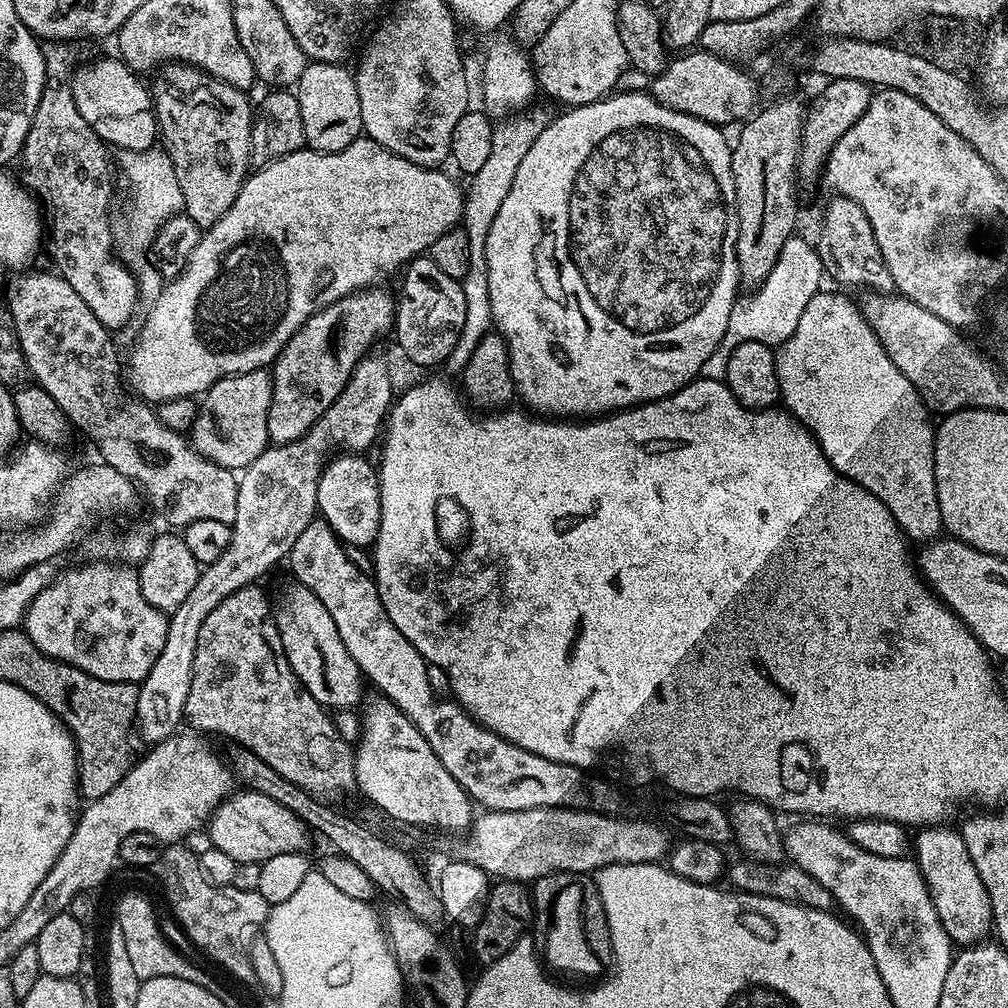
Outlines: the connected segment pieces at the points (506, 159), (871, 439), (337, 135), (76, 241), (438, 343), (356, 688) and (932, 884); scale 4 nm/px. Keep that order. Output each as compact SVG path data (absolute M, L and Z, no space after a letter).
M536 110L526 116L518 116L520 115L503 121L502 126L495 127L489 157L478 173L469 177L469 186L468 188L466 186L462 227L467 234L468 248L480 248L480 256L485 254L486 236L489 234L490 226L493 225L494 215L502 206L503 199L510 194L510 187L514 184L518 166L522 164L530 146L550 119L549 113L546 114L542 110Z
M821 290L814 294L814 298L810 298L806 310L802 310L802 318L798 318L798 326L795 327L792 336L786 338L784 344L779 345L776 352L776 373L778 374L780 400L783 407L811 433L811 436L819 445L820 451L824 453L825 459L832 464L835 472L839 472L840 475L854 481L855 484L860 484L866 491L876 496L896 519L896 524L905 537L911 538L913 541L915 541L914 539L920 540L919 542L931 541L939 533L936 531L941 531L942 525L940 523L940 507L936 497L936 479L934 478L934 445L936 444L936 437L934 435L933 421L928 421L930 408L918 389L891 362L872 331L872 327L869 326L857 309L856 312L852 309L846 297L839 296L836 292Z
M309 63L295 85L298 110L302 110L305 145L313 152L341 152L364 132L362 106L358 106L356 77L344 64Z
M67 47L53 48L56 49L49 51L46 56L46 76L51 83L45 87L42 98L36 104L36 113L30 122L30 134L24 143L22 184L29 193L44 199L42 208L46 213L46 252L48 248L48 256L53 264L51 267L63 280L70 282L70 286L74 286L74 294L78 294L78 298L82 298L82 302L94 310L94 318L98 318L104 328L117 330L127 326L136 308L138 280L112 253L112 224L108 221L108 195L112 192L112 160L108 157L110 148L94 134L94 130L90 130L86 118L78 114L78 106L72 97L72 85L69 83L74 72L71 54L64 49Z
M428 254L409 260L403 269L403 276L404 285L396 300L396 344L401 354L420 368L443 365L454 346L458 346L458 334L462 334L462 325L466 323L466 294L460 281L450 278L450 274L442 274Z
M301 588L295 591L287 596L278 614L275 613L274 616L281 648L291 664L292 672L300 681L301 687L305 688L321 707L330 710L350 710L357 707L364 696L360 686L364 678L360 667L350 658L345 643L340 639L334 618L331 618L326 606L322 605L312 591Z
M925 826L919 829L914 836L914 859L932 894L934 910L938 910L938 918L953 945L979 944L994 928L990 894L986 894L982 878L978 878L978 870L974 862L970 862L966 842L955 827L948 827Z

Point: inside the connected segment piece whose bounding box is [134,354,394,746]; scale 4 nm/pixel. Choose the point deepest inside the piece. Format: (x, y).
(277, 494)

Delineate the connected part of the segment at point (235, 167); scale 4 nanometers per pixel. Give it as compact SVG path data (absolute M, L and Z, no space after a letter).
M173 62L163 65L155 73L156 81L151 81L150 95L156 109L156 126L159 139L164 140L168 151L170 171L178 178L178 186L184 199L183 211L201 230L207 230L221 220L230 210L234 198L238 198L240 188L249 175L252 159L252 121L254 104L248 101L249 93L242 88L222 82L209 72L202 72L193 64Z

